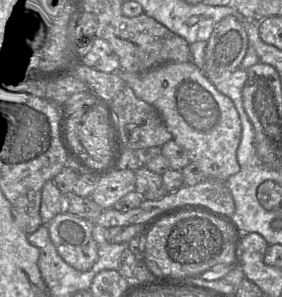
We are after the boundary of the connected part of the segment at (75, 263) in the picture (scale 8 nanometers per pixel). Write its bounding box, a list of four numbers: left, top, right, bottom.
[47,213,99,271]

